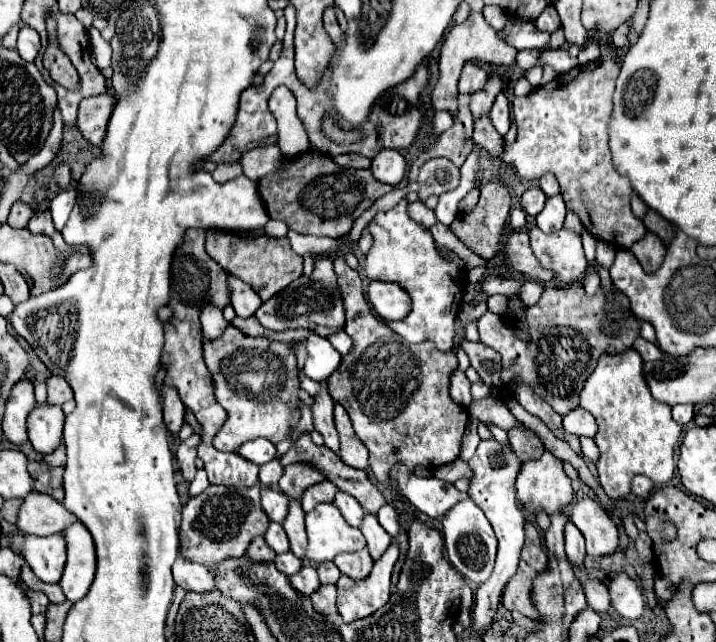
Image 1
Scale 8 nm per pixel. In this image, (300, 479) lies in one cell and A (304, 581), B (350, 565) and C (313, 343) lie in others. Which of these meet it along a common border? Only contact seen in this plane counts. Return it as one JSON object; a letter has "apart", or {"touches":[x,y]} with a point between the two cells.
{"A":"apart","B":"apart","C":"apart"}

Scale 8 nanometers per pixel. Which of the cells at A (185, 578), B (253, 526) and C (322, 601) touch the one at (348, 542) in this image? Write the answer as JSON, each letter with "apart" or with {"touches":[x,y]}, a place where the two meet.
{"A":"apart","B":"apart","C":"apart"}

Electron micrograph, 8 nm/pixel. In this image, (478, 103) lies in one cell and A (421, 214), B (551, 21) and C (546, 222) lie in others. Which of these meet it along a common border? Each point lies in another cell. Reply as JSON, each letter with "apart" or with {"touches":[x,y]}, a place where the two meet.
{"A":"apart","B":"apart","C":"apart"}

